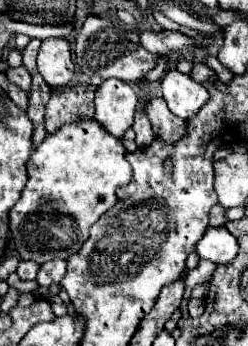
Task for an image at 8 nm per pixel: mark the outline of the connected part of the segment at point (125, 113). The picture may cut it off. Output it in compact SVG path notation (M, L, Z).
M106 79L96 95L96 121L116 139L122 139L134 123L138 97L134 89L120 79Z

